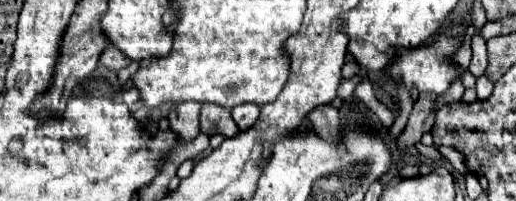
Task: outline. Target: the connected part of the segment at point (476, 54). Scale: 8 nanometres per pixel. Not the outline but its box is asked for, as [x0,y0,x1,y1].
[468,35,488,77]

